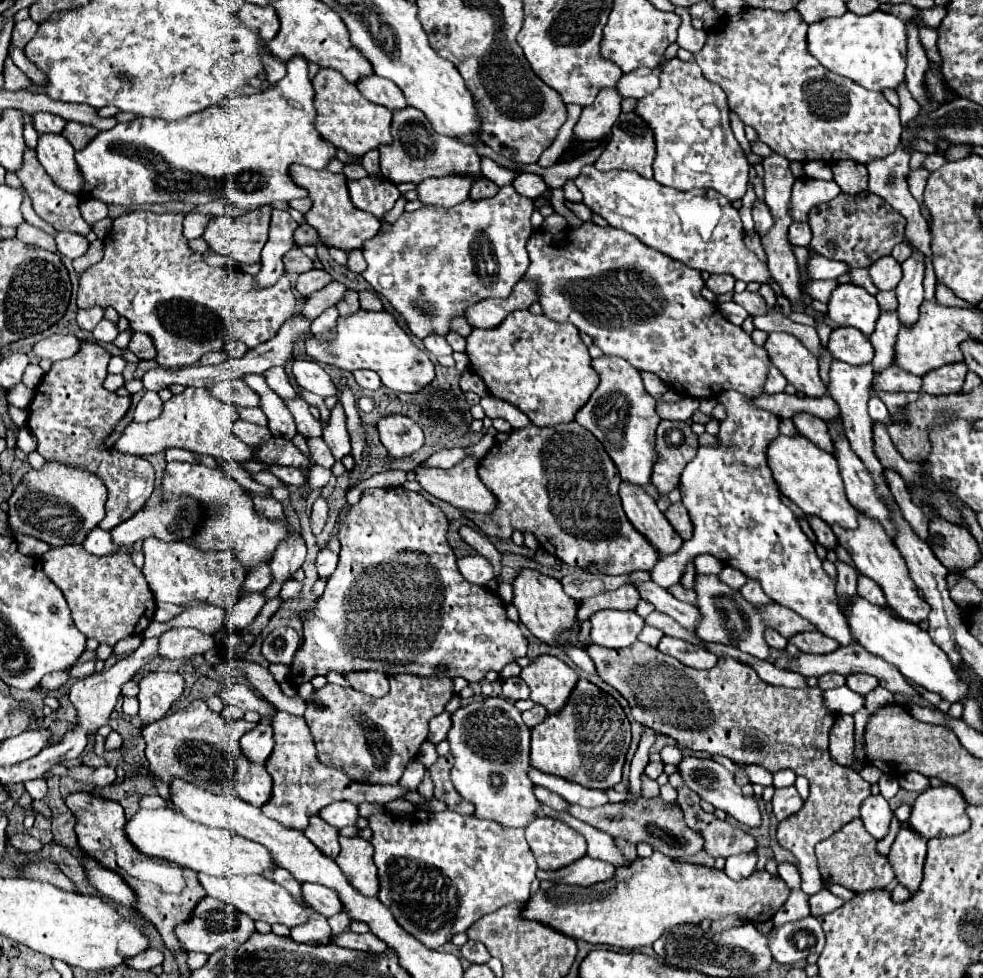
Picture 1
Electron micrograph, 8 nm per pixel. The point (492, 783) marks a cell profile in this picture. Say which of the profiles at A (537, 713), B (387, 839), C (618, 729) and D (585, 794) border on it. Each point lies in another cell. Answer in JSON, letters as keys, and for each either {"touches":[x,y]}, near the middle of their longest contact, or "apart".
{"A":{"touches":[524,722]},"B":{"touches":[498,821]},"C":{"touches":[529,749]},"D":{"touches":[529,777]}}

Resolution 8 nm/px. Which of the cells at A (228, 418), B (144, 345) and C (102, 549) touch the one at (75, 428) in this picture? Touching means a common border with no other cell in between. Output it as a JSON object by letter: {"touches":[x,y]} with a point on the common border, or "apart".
{"A":{"touches":[128,453]},"B":"apart","C":{"touches":[103,529]}}

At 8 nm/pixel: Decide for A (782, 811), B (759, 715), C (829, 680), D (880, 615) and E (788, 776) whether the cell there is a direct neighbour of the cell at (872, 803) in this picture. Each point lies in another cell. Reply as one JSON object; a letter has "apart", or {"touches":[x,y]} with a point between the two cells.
{"A":"apart","B":{"touches":[861,804]},"C":"apart","D":"apart","E":"apart"}

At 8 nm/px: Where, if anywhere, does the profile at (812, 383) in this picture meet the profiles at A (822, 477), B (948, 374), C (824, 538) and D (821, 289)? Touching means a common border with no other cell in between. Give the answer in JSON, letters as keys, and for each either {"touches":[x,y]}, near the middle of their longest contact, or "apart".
{"A":"apart","B":"apart","C":"apart","D":"apart"}

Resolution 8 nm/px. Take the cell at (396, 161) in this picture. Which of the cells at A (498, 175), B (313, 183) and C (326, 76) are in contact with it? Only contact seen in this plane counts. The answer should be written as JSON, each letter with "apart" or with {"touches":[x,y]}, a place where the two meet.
{"A":{"touches":[480,165]},"B":"apart","C":{"touches":[390,132]}}

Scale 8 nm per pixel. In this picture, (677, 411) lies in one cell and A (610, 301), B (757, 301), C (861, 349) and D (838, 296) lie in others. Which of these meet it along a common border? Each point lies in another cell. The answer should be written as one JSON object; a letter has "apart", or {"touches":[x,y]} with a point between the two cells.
{"A":{"touches":[691,396]},"B":"apart","C":"apart","D":"apart"}

